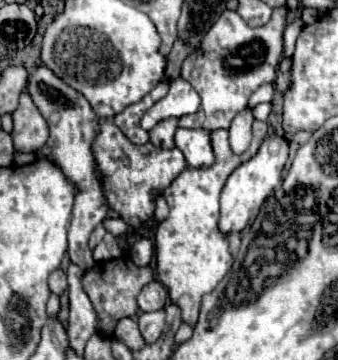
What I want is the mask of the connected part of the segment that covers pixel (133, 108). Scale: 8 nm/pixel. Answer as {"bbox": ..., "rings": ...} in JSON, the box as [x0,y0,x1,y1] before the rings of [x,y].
{"bbox":[114,82,168,144],"rings":[[[160,82],[154,92],[150,92],[148,96],[144,96],[140,102],[126,106],[120,114],[114,116],[114,124],[116,124],[134,144],[146,144],[146,142],[150,140],[148,132],[140,128],[140,118],[144,116],[144,112],[146,112],[158,98],[162,98],[162,96],[166,94],[166,90],[168,90],[168,84],[166,84],[166,82]]]}

